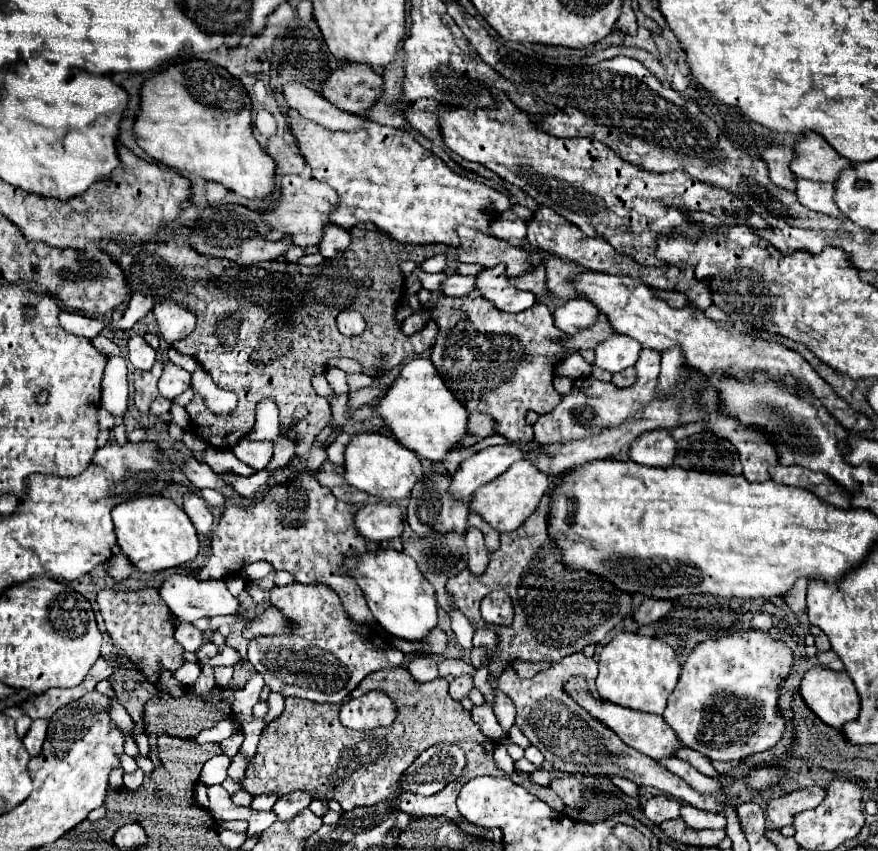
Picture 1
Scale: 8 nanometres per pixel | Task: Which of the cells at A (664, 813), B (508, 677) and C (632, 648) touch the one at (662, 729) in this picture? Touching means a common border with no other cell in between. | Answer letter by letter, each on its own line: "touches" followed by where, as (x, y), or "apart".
A: apart
B: touches (599, 719)
C: touches (631, 708)

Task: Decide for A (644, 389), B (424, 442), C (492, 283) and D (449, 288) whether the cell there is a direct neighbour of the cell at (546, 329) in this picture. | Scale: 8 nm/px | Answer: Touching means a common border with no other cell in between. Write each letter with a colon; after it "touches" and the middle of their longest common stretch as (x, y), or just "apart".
A: touches (554, 407)
B: touches (448, 387)
C: touches (498, 307)
D: touches (462, 295)

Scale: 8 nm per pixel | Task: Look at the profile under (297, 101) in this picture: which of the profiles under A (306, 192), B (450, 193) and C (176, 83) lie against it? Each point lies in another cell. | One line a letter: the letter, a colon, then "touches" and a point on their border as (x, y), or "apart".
A: apart
B: touches (323, 125)
C: apart

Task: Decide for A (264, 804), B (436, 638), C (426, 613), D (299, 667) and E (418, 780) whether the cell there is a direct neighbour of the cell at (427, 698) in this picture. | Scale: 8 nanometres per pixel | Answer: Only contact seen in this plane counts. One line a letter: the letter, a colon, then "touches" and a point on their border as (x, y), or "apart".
A: touches (267, 793)
B: apart
C: apart
D: touches (378, 671)
E: touches (416, 760)

